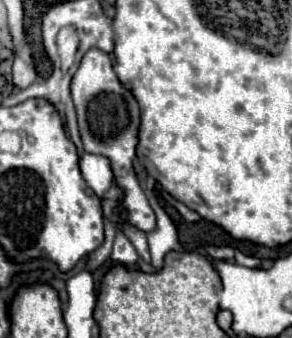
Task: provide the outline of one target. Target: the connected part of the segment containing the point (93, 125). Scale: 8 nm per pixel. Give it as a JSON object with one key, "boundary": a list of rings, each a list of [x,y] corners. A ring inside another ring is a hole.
{"boundary":[[[90,49],[82,57],[82,63],[72,79],[72,99],[76,105],[76,117],[78,117],[84,151],[94,153],[94,155],[104,155],[110,159],[110,165],[114,171],[114,181],[120,189],[124,189],[122,207],[128,211],[130,225],[134,225],[136,229],[140,229],[144,233],[154,231],[156,217],[154,217],[152,207],[148,205],[146,195],[142,193],[142,189],[138,185],[133,167],[136,143],[138,143],[136,133],[138,133],[138,125],[140,125],[138,103],[118,81],[108,53],[104,53],[100,49]]]}

